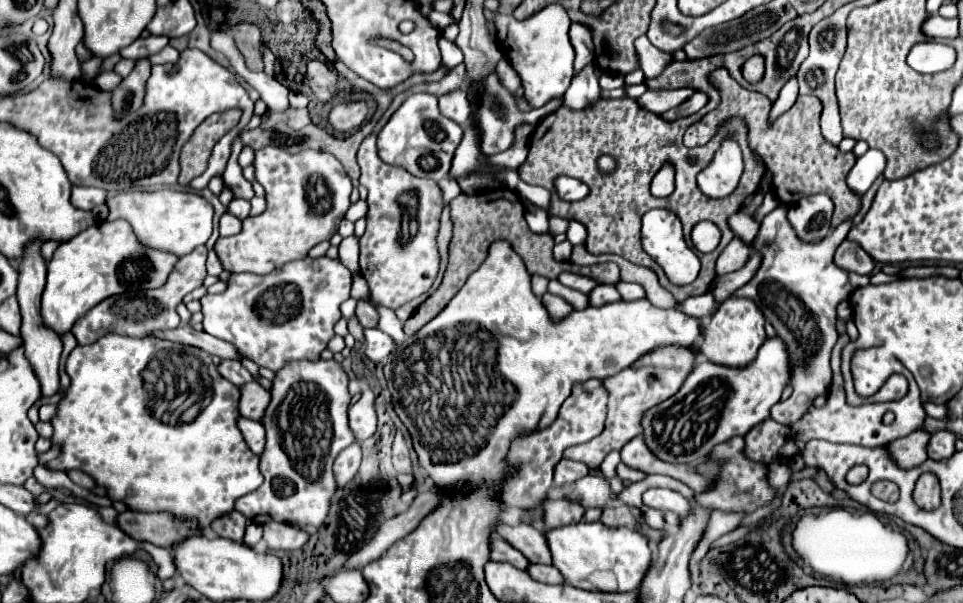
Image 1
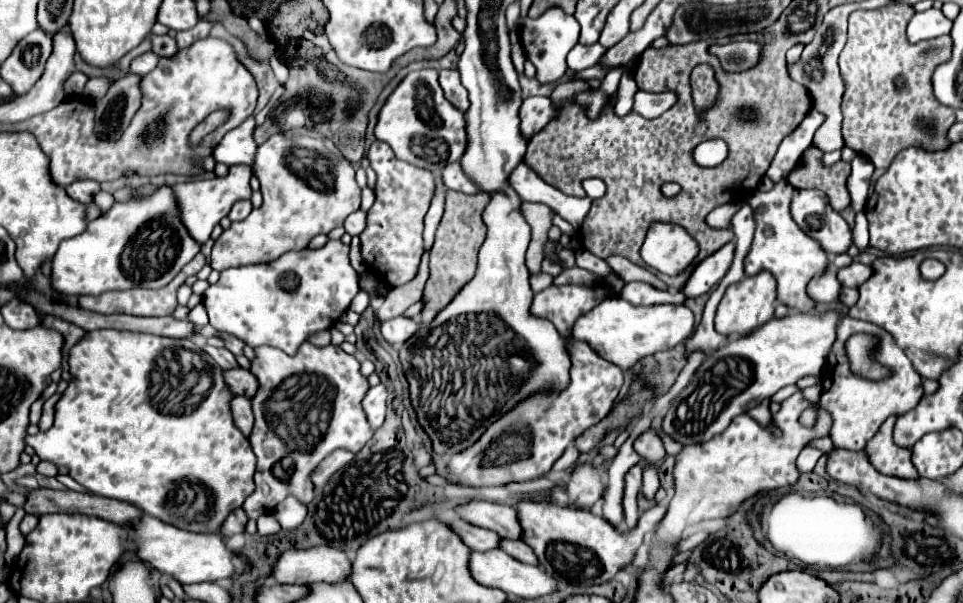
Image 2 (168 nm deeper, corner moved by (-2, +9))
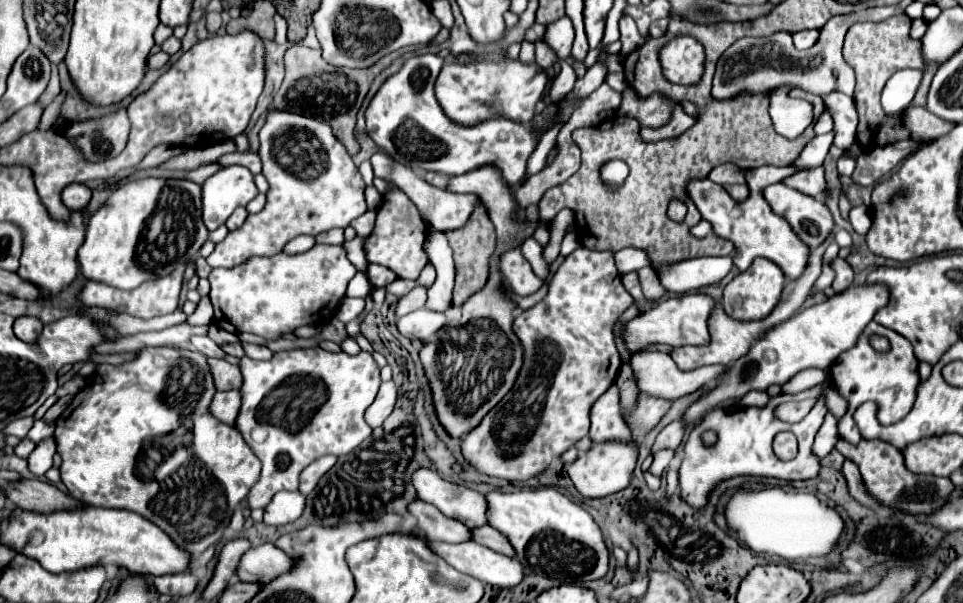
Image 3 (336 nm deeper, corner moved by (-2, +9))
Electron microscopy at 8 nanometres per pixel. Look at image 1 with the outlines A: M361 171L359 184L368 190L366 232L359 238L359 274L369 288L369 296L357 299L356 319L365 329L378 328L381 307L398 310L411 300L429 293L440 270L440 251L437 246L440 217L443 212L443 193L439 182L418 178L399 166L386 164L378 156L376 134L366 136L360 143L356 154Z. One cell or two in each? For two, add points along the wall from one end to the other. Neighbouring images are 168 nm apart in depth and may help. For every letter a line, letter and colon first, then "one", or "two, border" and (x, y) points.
A: one

